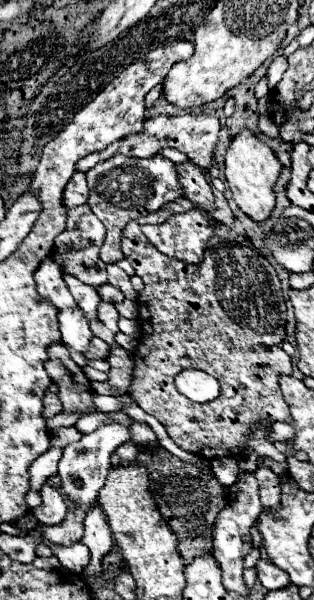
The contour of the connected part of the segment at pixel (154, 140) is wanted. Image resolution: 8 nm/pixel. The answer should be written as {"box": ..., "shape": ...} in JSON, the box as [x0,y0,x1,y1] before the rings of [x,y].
{"box":[76,114,220,172],"shape":[[[184,114],[184,116],[156,116],[156,118],[148,118],[144,120],[144,128],[140,134],[128,134],[124,140],[118,140],[114,144],[110,144],[106,150],[102,152],[94,152],[88,154],[86,158],[82,158],[76,166],[78,172],[88,172],[90,168],[94,168],[98,162],[112,158],[114,154],[126,154],[126,156],[138,156],[138,158],[150,158],[154,154],[158,154],[158,150],[162,148],[176,148],[184,154],[188,154],[188,158],[204,168],[212,166],[212,152],[218,140],[218,132],[220,132],[220,122],[214,116],[196,116],[196,114]]]}

